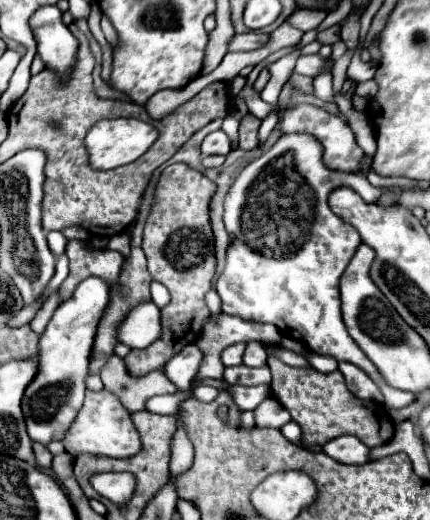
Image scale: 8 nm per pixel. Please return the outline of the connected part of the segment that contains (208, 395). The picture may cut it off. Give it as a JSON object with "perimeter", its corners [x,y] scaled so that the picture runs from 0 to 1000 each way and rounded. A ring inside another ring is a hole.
{"perimeter":[[[460,740],[460,748],[451,748],[451,763],[460,771],[498,771],[502,760],[507,760],[507,748],[488,740]]]}

